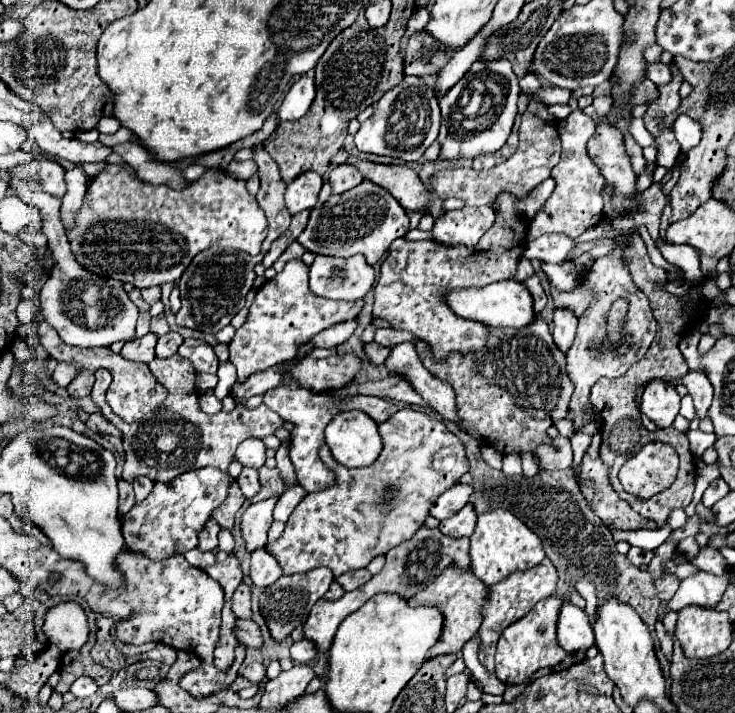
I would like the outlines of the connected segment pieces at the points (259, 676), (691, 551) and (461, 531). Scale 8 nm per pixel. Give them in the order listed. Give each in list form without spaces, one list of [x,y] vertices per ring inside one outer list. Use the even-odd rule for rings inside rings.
[[[250,663],[250,665],[246,665],[246,669],[244,669],[244,673],[242,673],[250,683],[260,683],[260,681],[264,681],[266,679],[266,669],[264,669],[264,665],[262,663]]]
[[[686,537],[686,539],[682,539],[682,541],[676,545],[676,551],[684,551],[684,555],[688,555],[688,561],[690,561],[690,559],[694,559],[694,557],[698,555],[700,545],[696,543],[694,537]]]
[[[468,503],[456,515],[442,521],[438,529],[448,537],[470,537],[474,531],[474,525],[476,525],[476,513],[474,513],[474,507]]]

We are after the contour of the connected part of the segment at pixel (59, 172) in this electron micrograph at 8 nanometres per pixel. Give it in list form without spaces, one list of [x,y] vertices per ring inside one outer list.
[[[34,157],[28,163],[20,163],[12,169],[8,169],[8,175],[14,175],[14,177],[26,179],[26,181],[36,181],[44,187],[46,193],[52,193],[56,197],[64,197],[64,193],[66,193],[64,169],[46,157]]]

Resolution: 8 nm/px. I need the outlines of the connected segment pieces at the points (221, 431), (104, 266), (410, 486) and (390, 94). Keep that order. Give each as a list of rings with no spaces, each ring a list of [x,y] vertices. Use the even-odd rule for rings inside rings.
[[[172,355],[170,359],[154,359],[154,377],[162,387],[168,391],[168,397],[164,403],[156,409],[156,417],[146,417],[146,427],[132,427],[124,423],[120,417],[116,417],[106,403],[104,395],[110,385],[110,373],[106,369],[96,371],[96,383],[92,387],[92,401],[100,407],[100,413],[114,423],[124,433],[124,473],[122,479],[132,483],[136,477],[150,477],[152,481],[170,481],[176,475],[182,475],[192,469],[200,467],[216,467],[224,473],[228,473],[228,467],[234,459],[236,447],[250,437],[266,437],[272,435],[278,427],[284,425],[280,415],[276,415],[272,409],[264,407],[264,403],[256,409],[246,409],[244,405],[236,405],[234,411],[226,413],[220,411],[218,415],[206,415],[200,411],[198,405],[198,389],[194,387],[196,371],[188,359],[182,355]]]
[[[106,163],[106,169],[90,179],[84,203],[74,215],[74,227],[66,231],[74,259],[98,277],[132,283],[138,289],[174,283],[190,265],[196,253],[210,245],[232,247],[258,255],[268,233],[268,222],[255,197],[246,189],[246,181],[228,177],[220,169],[208,169],[202,179],[190,183],[182,191],[174,191],[166,185],[150,185],[134,177],[124,165]]]
[[[400,409],[379,425],[378,431],[384,449],[370,467],[346,469],[334,461],[326,443],[320,447],[318,455],[334,471],[336,483],[324,491],[308,493],[292,511],[282,537],[266,547],[278,559],[284,575],[328,567],[334,577],[340,577],[346,571],[364,569],[376,555],[386,555],[392,547],[408,541],[424,525],[436,497],[468,471],[462,441],[438,419]]]
[[[404,77],[394,89],[386,91],[376,103],[376,111],[358,129],[354,143],[362,153],[374,153],[384,157],[396,157],[406,163],[420,161],[424,151],[436,141],[440,127],[438,99],[420,77]]]

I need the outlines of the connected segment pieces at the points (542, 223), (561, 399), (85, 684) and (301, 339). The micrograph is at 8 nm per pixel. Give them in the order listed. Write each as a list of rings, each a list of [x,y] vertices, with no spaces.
[[[576,109],[556,129],[558,129],[558,135],[562,141],[562,159],[552,169],[552,179],[556,181],[556,187],[554,187],[554,193],[550,195],[550,199],[546,201],[544,209],[530,223],[528,239],[553,233],[564,233],[574,239],[574,237],[582,235],[586,229],[594,227],[602,219],[600,189],[606,185],[606,181],[600,175],[600,169],[592,163],[592,159],[586,153],[586,143],[594,135],[592,119],[588,115],[584,115],[580,109]]]
[[[536,313],[536,319],[528,327],[520,327],[518,331],[500,331],[496,327],[490,329],[490,337],[486,345],[472,353],[452,353],[446,359],[434,361],[434,355],[430,353],[424,341],[418,341],[416,349],[424,367],[432,375],[436,375],[442,381],[448,381],[454,387],[458,415],[462,417],[464,427],[480,431],[484,441],[502,455],[526,453],[526,451],[534,453],[540,443],[550,441],[550,437],[546,435],[546,429],[556,419],[566,417],[568,413],[568,403],[570,403],[570,395],[574,387],[566,375],[566,357],[554,345],[548,325],[540,313]]]
[[[80,677],[80,679],[76,679],[76,681],[72,683],[72,687],[70,687],[70,691],[72,691],[76,697],[94,695],[96,689],[98,689],[98,685],[96,685],[94,679],[90,679],[90,677]]]
[[[292,259],[286,267],[256,293],[256,299],[250,307],[248,321],[236,331],[230,341],[230,363],[236,367],[238,381],[244,383],[254,373],[260,373],[268,367],[294,359],[298,349],[308,343],[316,333],[358,317],[364,301],[330,301],[316,297],[308,287],[308,265],[302,259]]]

